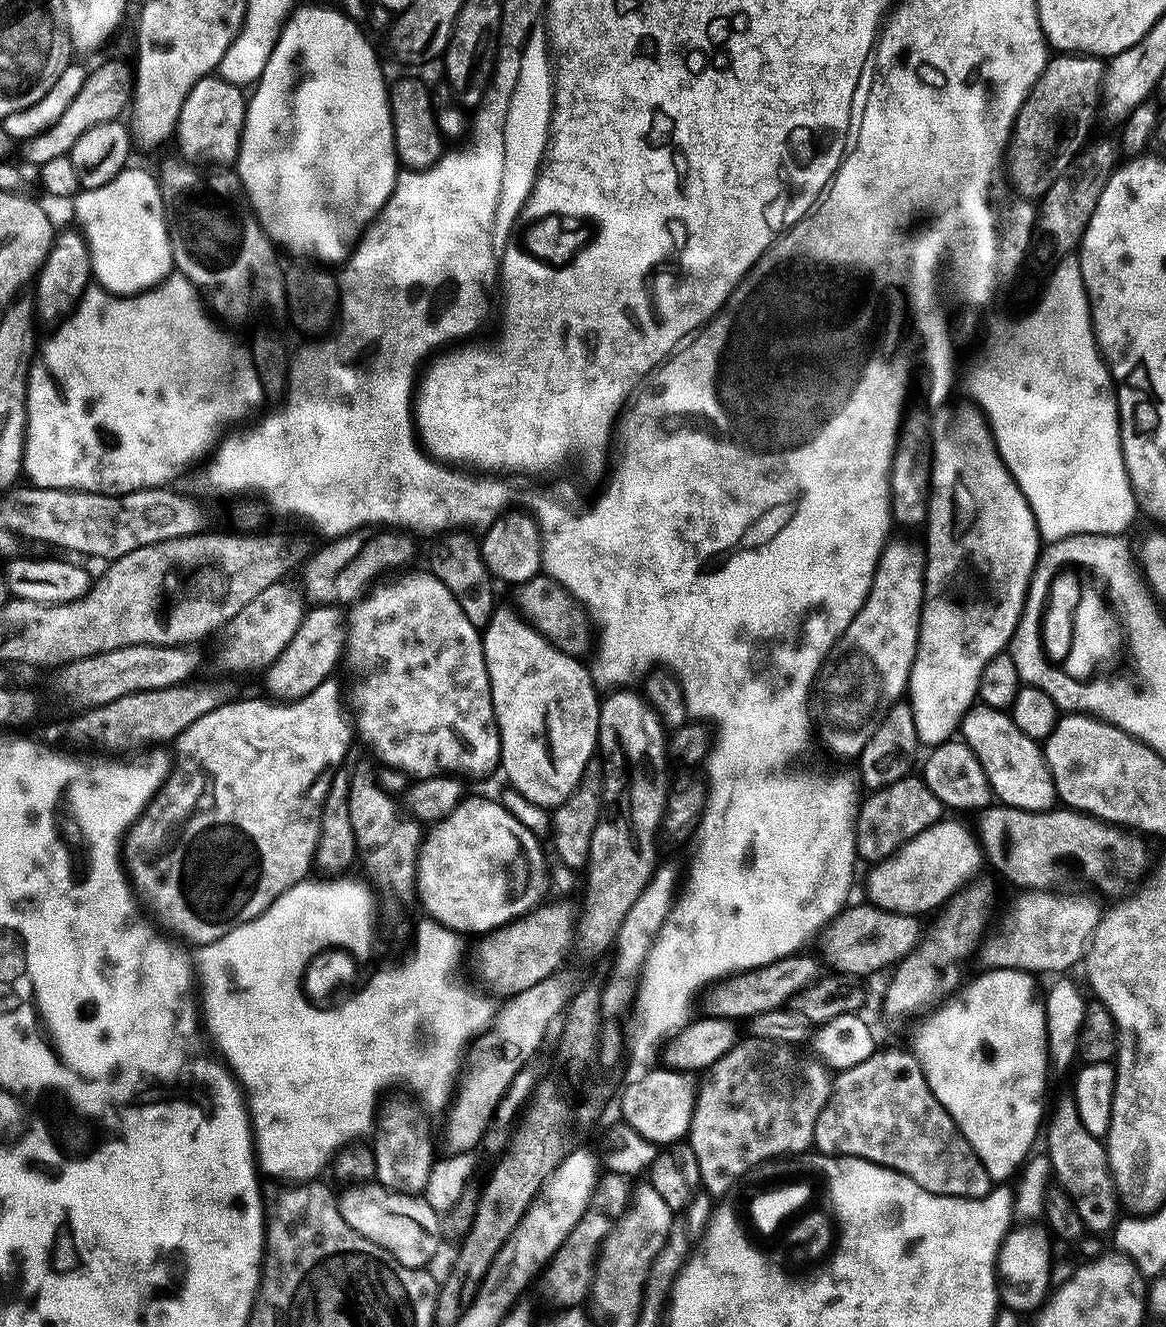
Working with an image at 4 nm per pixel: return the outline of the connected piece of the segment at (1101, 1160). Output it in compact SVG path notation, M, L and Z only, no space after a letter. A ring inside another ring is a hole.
M1068 1098L1057 1106L1052 1122L1047 1123L1048 1152L1046 1159L1052 1164L1055 1183L1060 1183L1063 1195L1072 1200L1072 1207L1084 1223L1085 1229L1092 1232L1111 1233L1121 1215L1122 1201L1116 1191L1116 1183L1110 1170L1108 1149L1086 1126L1082 1126L1082 1118L1078 1118L1078 1106L1075 1099Z

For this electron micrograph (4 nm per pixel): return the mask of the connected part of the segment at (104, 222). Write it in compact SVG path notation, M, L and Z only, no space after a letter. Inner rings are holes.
M125 167L106 186L85 188L74 197L75 223L88 241L95 283L117 296L147 292L174 268L157 177L144 168L132 167Z

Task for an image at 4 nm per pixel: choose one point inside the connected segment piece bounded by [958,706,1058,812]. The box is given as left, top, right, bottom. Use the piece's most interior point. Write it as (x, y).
(1014, 764)

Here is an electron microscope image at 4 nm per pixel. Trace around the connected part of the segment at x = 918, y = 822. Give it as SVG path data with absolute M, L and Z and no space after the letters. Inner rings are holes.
M909 774L886 789L871 793L868 801L859 805L856 813L856 851L868 862L879 862L893 856L922 830L937 824L946 809L940 799L924 785L919 775Z

